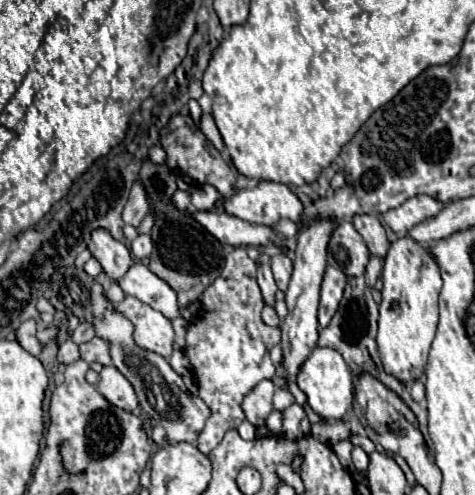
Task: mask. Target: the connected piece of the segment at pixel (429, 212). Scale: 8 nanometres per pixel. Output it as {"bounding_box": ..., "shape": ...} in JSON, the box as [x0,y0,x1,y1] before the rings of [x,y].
{"bounding_box":[381,196,443,234],"shape":[[[415,196],[415,198],[409,198],[399,208],[393,208],[393,210],[385,212],[381,222],[387,228],[391,228],[395,234],[401,234],[401,232],[407,234],[409,228],[413,228],[415,224],[423,222],[425,218],[435,216],[441,208],[443,208],[443,204],[439,200],[435,200],[435,198]]]}

